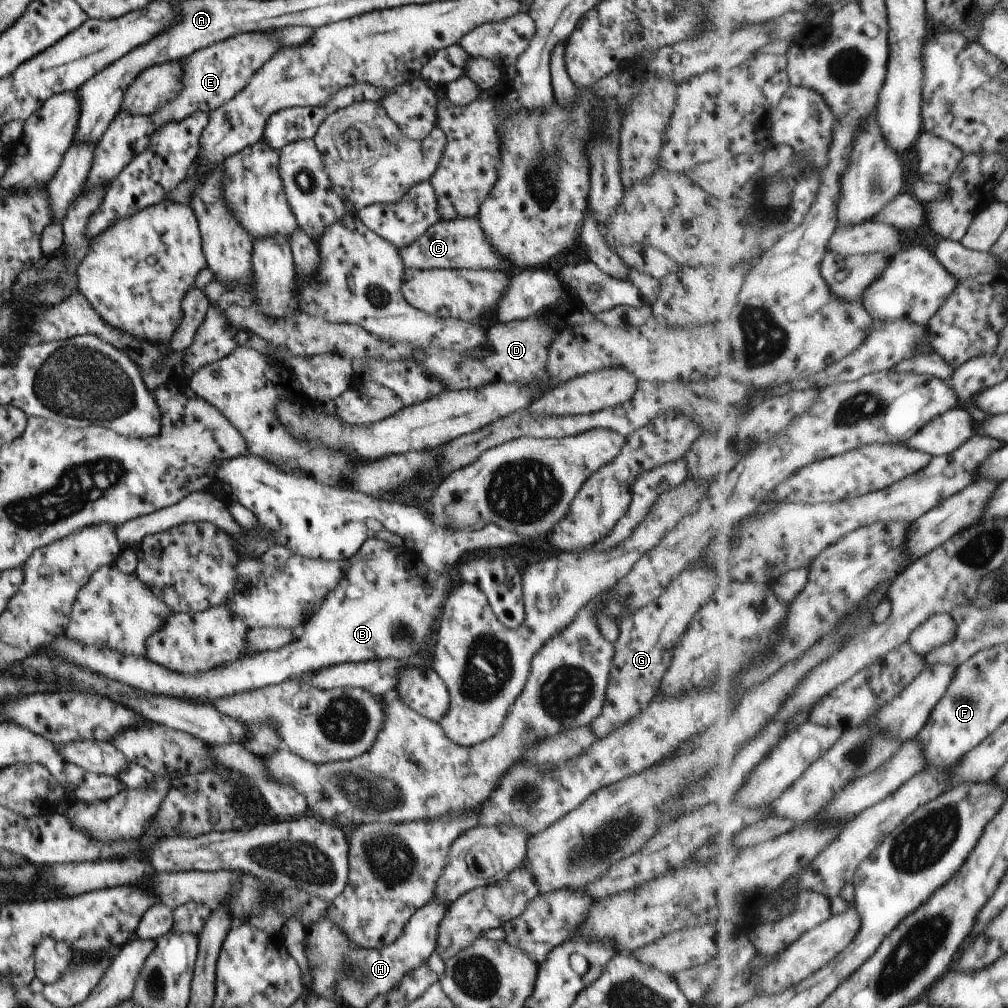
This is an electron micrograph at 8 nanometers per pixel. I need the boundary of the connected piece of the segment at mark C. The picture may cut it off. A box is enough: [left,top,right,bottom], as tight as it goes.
[397,217,509,271]

